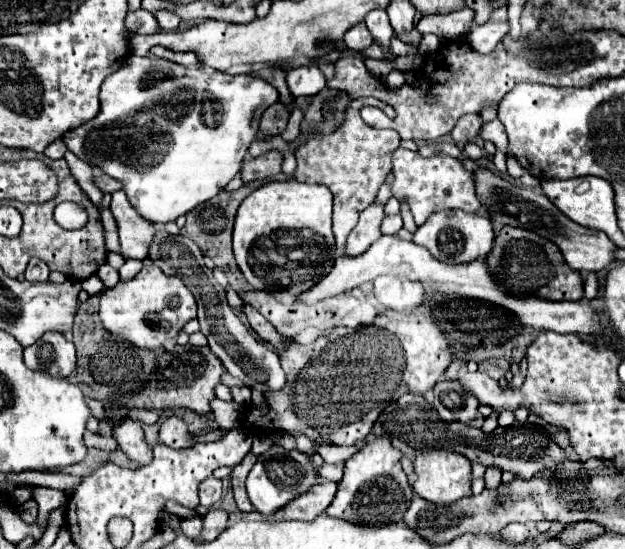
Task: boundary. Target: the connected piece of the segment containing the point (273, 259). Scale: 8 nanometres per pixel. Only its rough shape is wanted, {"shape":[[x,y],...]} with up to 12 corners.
{"shape":[[287,180],[251,192],[233,230],[255,290],[333,262],[333,195]]}

